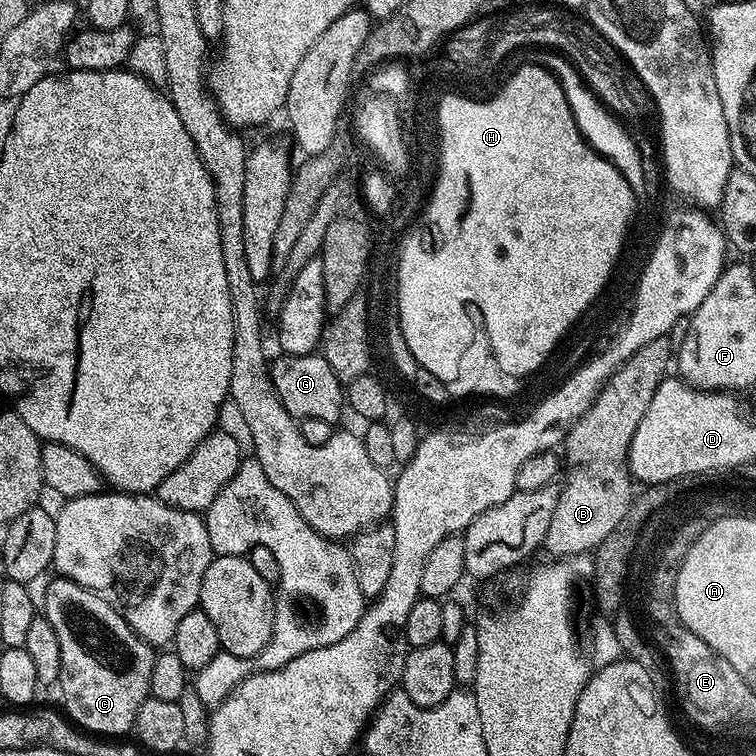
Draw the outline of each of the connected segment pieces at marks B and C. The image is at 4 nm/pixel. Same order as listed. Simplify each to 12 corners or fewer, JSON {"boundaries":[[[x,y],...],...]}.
{"boundaries":[[[673,349],[635,352],[568,429],[549,557],[591,553],[634,499],[630,442]],[[55,578],[63,711],[120,738],[157,653],[99,591]]]}

